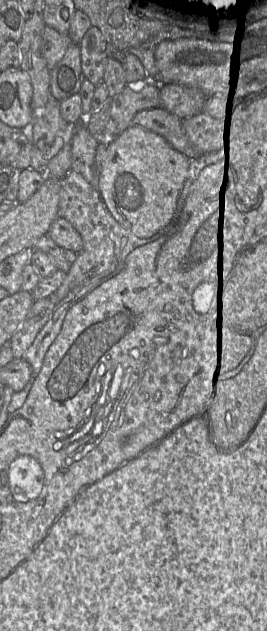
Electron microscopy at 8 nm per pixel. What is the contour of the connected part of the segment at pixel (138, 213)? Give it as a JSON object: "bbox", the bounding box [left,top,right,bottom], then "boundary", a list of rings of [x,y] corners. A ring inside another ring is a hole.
{"bbox":[97,124,191,238],"boundary":[[[132,124],[121,134],[108,138],[97,172],[97,190],[117,222],[140,238],[150,238],[163,231],[176,214],[181,176],[191,160],[162,136]]]}

